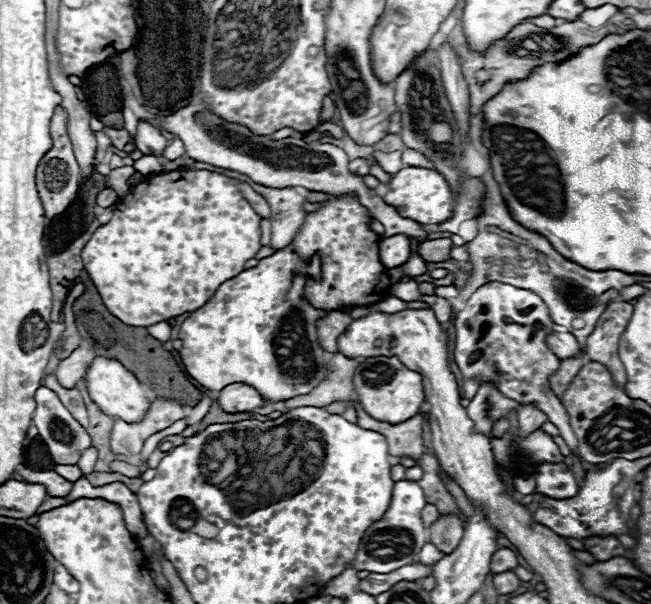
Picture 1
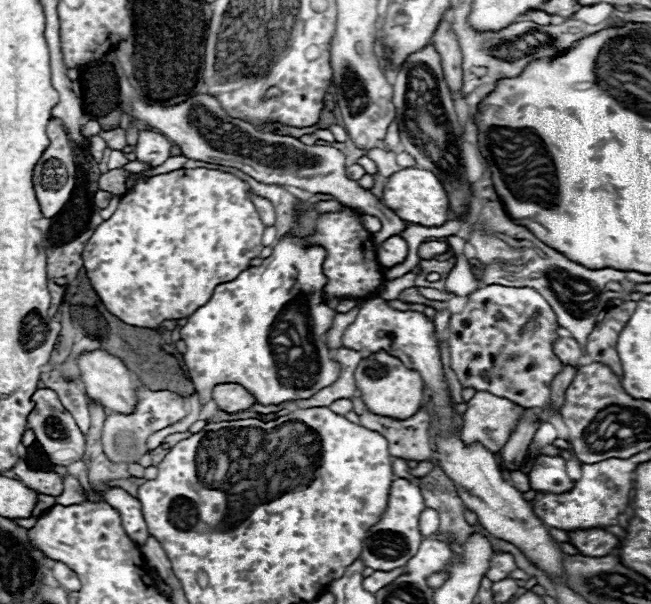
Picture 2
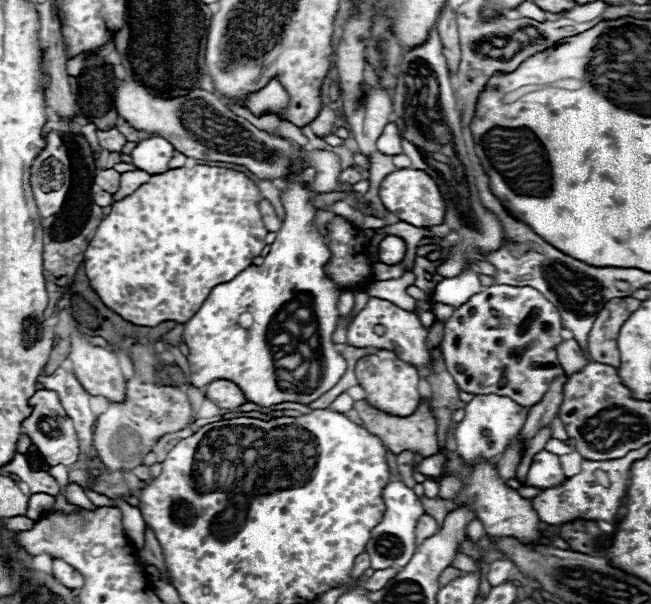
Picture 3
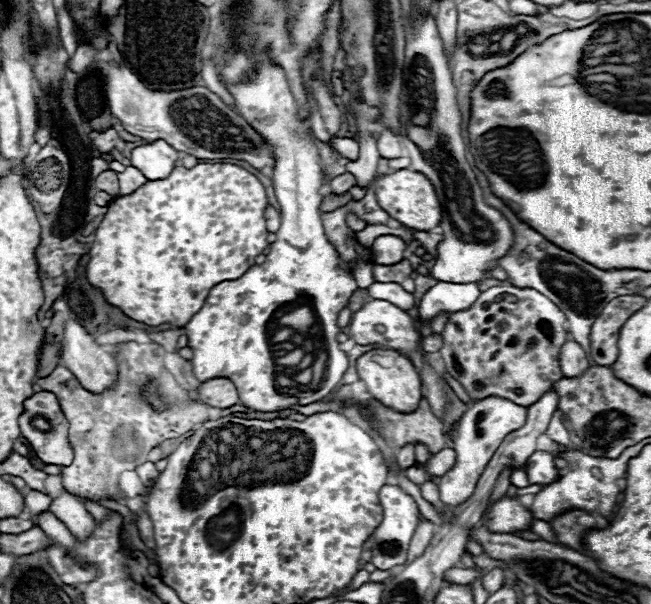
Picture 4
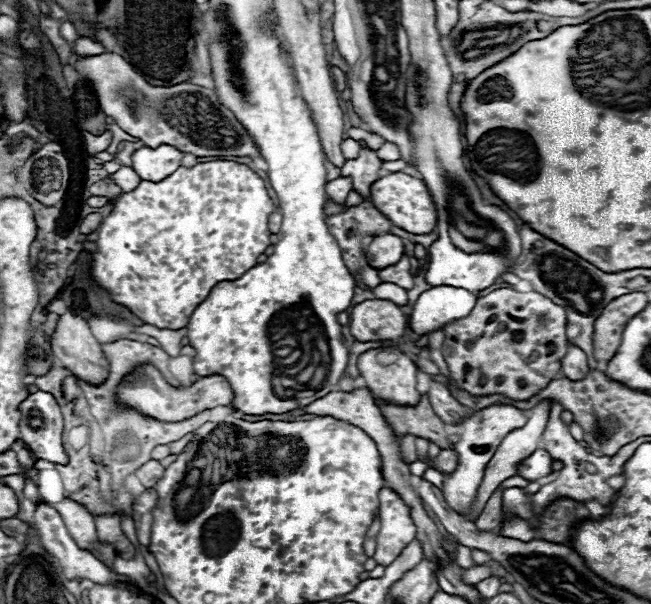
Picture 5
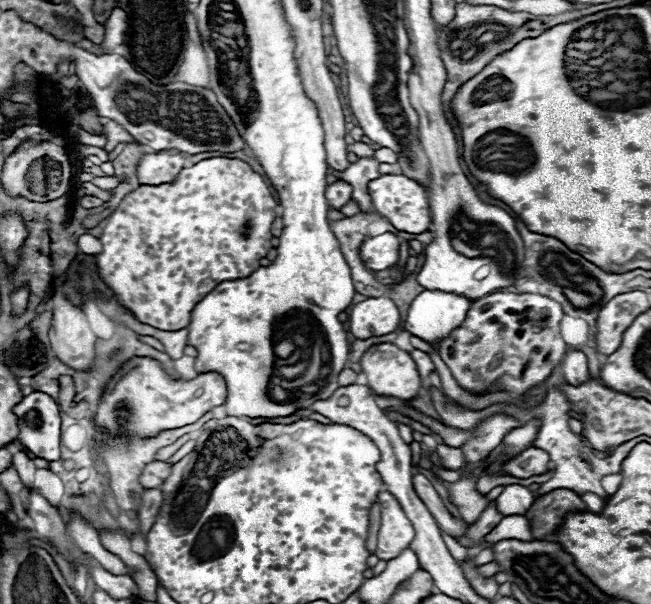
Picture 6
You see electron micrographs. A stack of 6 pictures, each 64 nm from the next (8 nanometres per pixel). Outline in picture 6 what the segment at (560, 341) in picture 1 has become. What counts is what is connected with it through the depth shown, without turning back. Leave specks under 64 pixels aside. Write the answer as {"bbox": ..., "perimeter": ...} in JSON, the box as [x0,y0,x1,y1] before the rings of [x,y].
{"bbox":[560,350,588,386],"perimeter":[[[568,350],[562,364],[560,364],[564,378],[568,384],[576,386],[588,380],[588,362],[586,362],[586,354],[580,350]]]}

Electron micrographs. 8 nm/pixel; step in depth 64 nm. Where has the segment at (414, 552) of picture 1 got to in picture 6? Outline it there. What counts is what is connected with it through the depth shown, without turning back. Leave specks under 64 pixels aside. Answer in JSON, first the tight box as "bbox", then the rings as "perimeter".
{"bbox":[376,490,414,562],"perimeter":[[[388,490],[378,494],[378,502],[382,508],[382,524],[378,530],[376,556],[388,562],[396,558],[406,546],[410,546],[414,538],[414,526],[406,518],[400,502]]]}

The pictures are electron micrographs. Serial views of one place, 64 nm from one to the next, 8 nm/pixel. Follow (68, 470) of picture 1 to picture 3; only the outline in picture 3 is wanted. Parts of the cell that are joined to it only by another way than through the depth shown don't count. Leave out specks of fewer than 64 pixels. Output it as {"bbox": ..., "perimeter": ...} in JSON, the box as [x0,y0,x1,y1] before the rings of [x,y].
{"bbox":[66,484,94,508],"perimeter":[[[68,484],[66,486],[66,500],[70,502],[70,504],[76,504],[76,506],[82,506],[82,508],[94,508],[94,504],[88,500],[88,496],[86,496],[86,492],[78,486],[78,484]]]}

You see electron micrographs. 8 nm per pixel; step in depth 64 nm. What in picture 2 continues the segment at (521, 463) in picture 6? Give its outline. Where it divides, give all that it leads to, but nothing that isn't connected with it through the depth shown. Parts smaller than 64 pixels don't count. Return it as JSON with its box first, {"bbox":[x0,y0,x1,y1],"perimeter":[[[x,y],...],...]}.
{"bbox":[528,456,572,492],"perimeter":[[[538,456],[532,470],[528,472],[530,488],[538,492],[568,492],[572,490],[572,480],[566,474],[564,458]]]}

